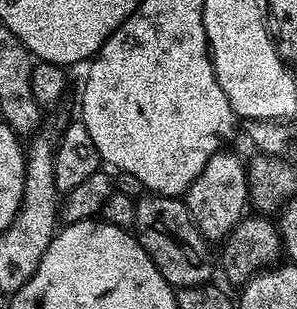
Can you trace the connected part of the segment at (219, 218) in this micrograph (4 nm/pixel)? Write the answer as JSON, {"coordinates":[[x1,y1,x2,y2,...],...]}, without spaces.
{"coordinates":[[219,152,211,156,208,164,204,164,200,176,196,176,196,180,184,195,186,207,193,216,198,231,211,244,221,243,232,233,247,213,250,202,247,163,241,162,234,154,226,153]]}

